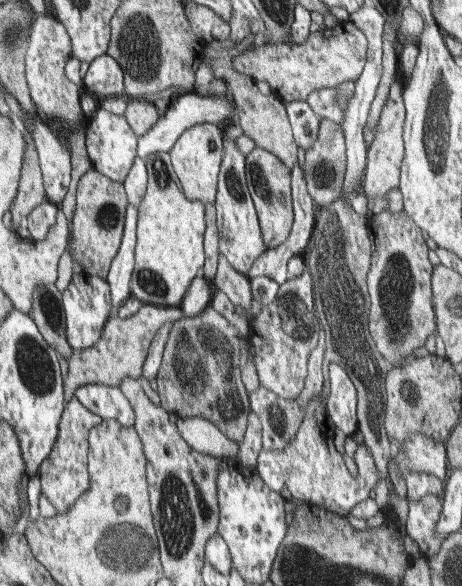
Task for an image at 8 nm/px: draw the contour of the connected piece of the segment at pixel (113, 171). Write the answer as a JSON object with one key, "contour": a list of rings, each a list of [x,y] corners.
{"contour":[[[99,107],[86,121],[86,150],[90,162],[92,162],[92,169],[114,182],[123,184],[126,176],[130,173],[130,168],[137,156],[138,139],[139,137],[131,129],[124,115],[112,114]]]}

